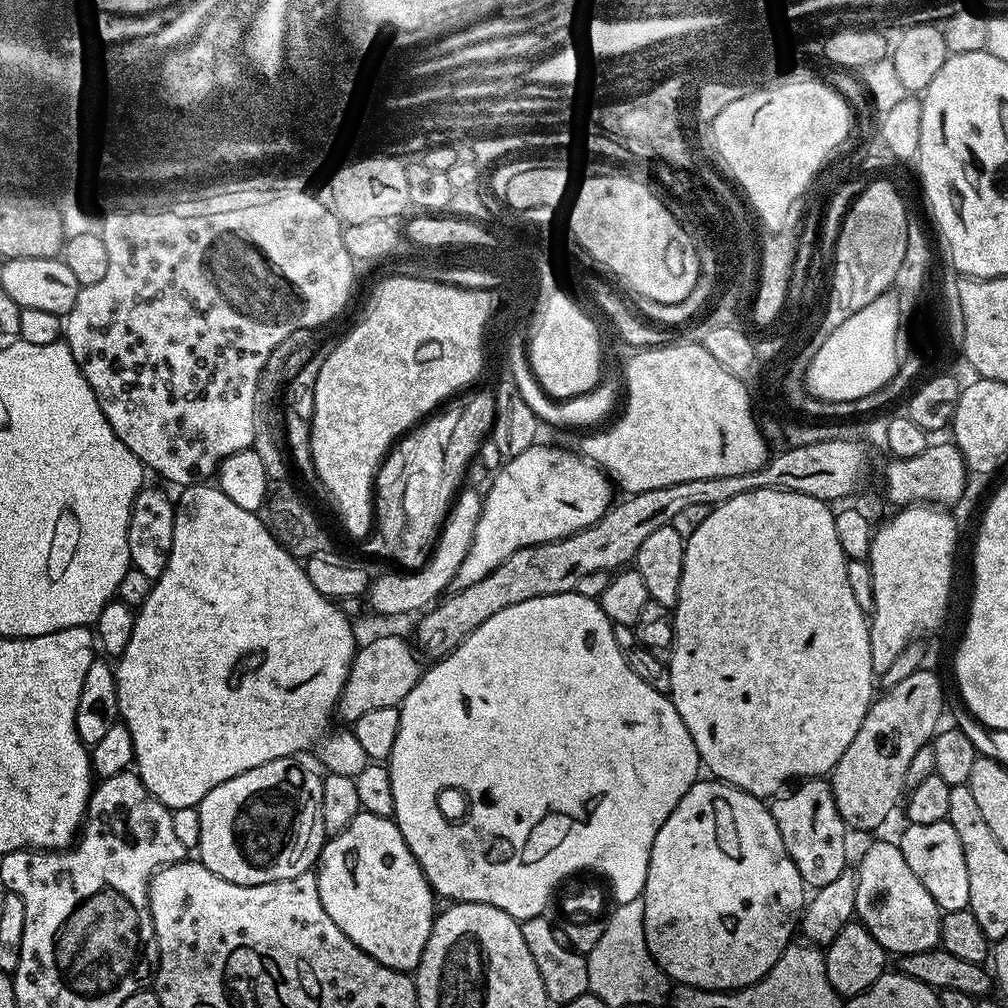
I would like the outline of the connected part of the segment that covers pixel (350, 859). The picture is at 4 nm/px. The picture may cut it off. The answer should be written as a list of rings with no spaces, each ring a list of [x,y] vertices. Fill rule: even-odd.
[[[363,810],[359,812],[346,830],[325,839],[315,873],[326,914],[334,918],[334,926],[338,926],[354,946],[382,962],[382,966],[390,966],[399,972],[411,973],[419,966],[422,950],[426,950],[432,924],[438,915],[438,900],[422,866],[418,866],[410,846],[406,846],[406,838],[402,838],[402,830],[398,830],[395,819]]]

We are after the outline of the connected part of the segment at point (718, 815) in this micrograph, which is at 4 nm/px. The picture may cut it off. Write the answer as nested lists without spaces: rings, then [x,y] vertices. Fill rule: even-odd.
[[[715,778],[704,779],[697,779],[696,784],[690,786],[690,790],[686,790],[686,794],[682,794],[682,802],[678,802],[678,806],[674,806],[670,818],[666,818],[666,822],[662,822],[662,830],[658,830],[658,834],[654,838],[642,897],[644,933],[650,954],[655,958],[656,965],[668,975],[669,981],[715,992],[735,992],[738,988],[758,983],[774,966],[774,962],[778,962],[778,958],[782,958],[788,945],[793,943],[798,932],[800,913],[804,911],[806,903],[806,885],[802,874],[798,874],[798,866],[794,866],[790,854],[786,854],[786,845],[782,842],[782,834],[778,834],[778,822],[774,822],[771,807],[761,797],[743,792],[742,789],[735,788],[733,784],[725,784],[724,781]]]

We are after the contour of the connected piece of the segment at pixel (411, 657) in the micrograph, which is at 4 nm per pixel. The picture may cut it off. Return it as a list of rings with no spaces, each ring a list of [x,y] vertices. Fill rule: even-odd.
[[[380,636],[369,644],[361,643],[352,658],[346,682],[342,686],[340,700],[336,703],[335,715],[345,720],[348,726],[356,723],[369,710],[381,706],[399,706],[420,681],[422,667],[416,661],[418,652],[411,643],[400,636]],[[409,644],[409,645],[408,645]]]

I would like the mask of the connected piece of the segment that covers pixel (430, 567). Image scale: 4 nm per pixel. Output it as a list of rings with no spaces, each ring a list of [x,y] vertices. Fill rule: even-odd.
[[[461,491],[444,520],[444,529],[436,540],[432,557],[418,569],[408,570],[403,574],[399,571],[392,572],[389,576],[378,577],[377,580],[375,577],[366,593],[369,606],[380,616],[408,616],[411,612],[423,613],[429,606],[435,605],[442,594],[449,591],[452,579],[458,574],[458,566],[462,566],[462,558],[466,558],[470,550],[474,526],[480,517],[481,503],[479,491]]]

